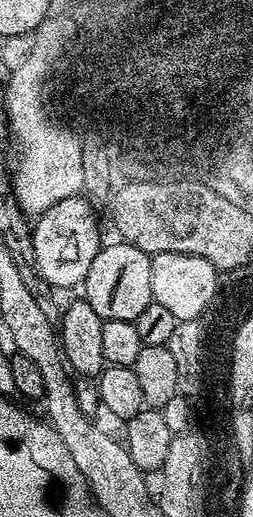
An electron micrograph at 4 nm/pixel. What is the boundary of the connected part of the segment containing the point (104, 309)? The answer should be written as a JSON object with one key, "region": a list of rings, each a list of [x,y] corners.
{"region":[[[126,242],[119,244],[104,243],[99,253],[93,258],[93,264],[89,268],[88,276],[81,285],[82,295],[97,310],[97,314],[103,320],[134,320],[139,317],[145,306],[153,303],[151,265],[152,253],[145,250],[137,250],[137,246]]]}

